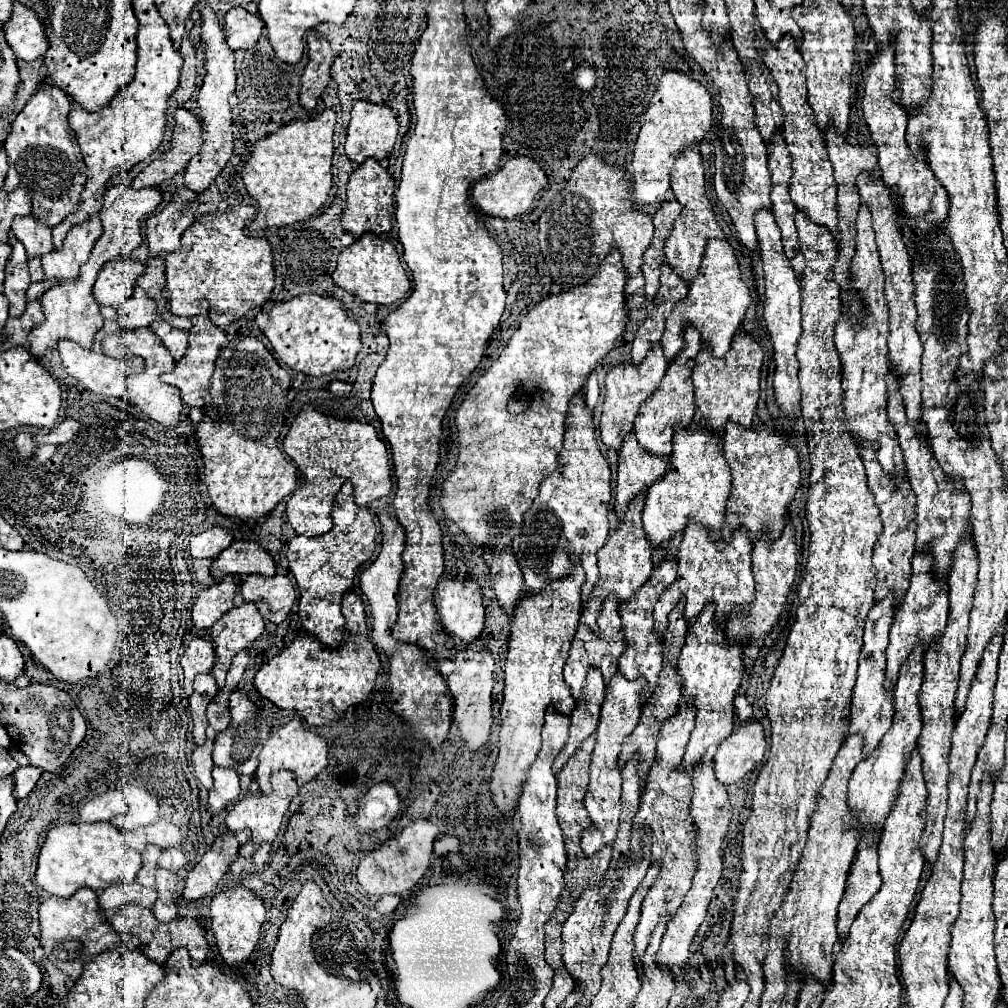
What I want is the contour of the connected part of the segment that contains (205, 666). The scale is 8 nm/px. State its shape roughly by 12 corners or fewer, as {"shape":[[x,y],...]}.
{"shape":[[192,638],[180,658],[182,686],[192,690],[198,674],[214,666],[214,648]]}

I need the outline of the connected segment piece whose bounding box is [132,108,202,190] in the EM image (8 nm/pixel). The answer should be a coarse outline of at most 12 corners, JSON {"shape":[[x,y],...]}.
{"shape":[[174,110],[172,148],[146,166],[132,188],[158,186],[200,152],[202,126]]}

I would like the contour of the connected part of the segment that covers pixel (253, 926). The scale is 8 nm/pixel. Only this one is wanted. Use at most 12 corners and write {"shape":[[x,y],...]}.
{"shape":[[236,886],[210,904],[224,962],[242,964],[266,922],[264,902]]}

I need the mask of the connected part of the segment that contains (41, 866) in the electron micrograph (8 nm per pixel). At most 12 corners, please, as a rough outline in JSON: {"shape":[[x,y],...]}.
{"shape":[[62,824],[36,882],[66,898],[132,884],[140,854],[114,824]]}

